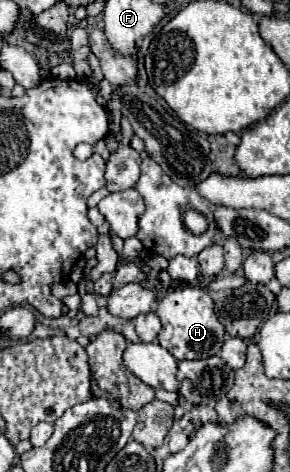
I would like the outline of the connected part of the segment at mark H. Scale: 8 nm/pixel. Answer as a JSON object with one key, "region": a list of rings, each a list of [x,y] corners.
{"region":[[[199,286],[173,288],[167,292],[163,300],[159,300],[155,312],[163,324],[157,340],[177,360],[197,360],[197,358],[209,358],[209,356],[219,354],[223,346],[225,330],[215,316],[211,296],[203,288]]]}

